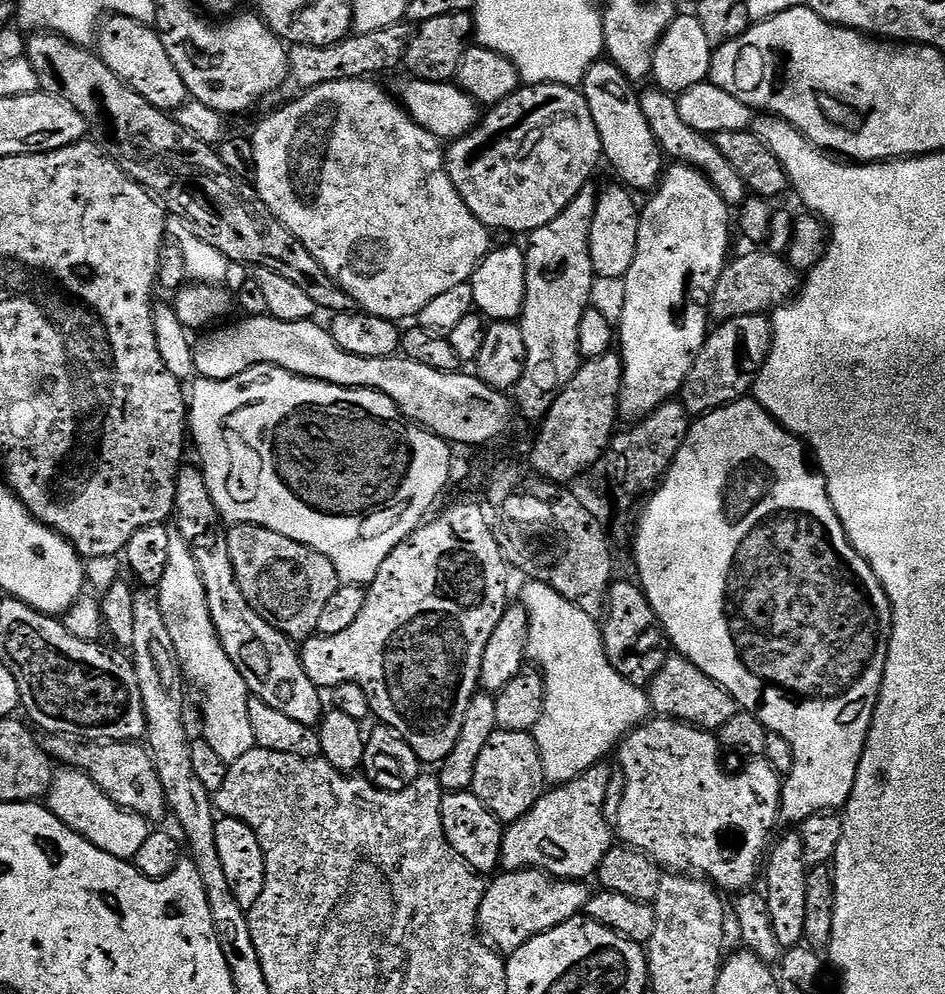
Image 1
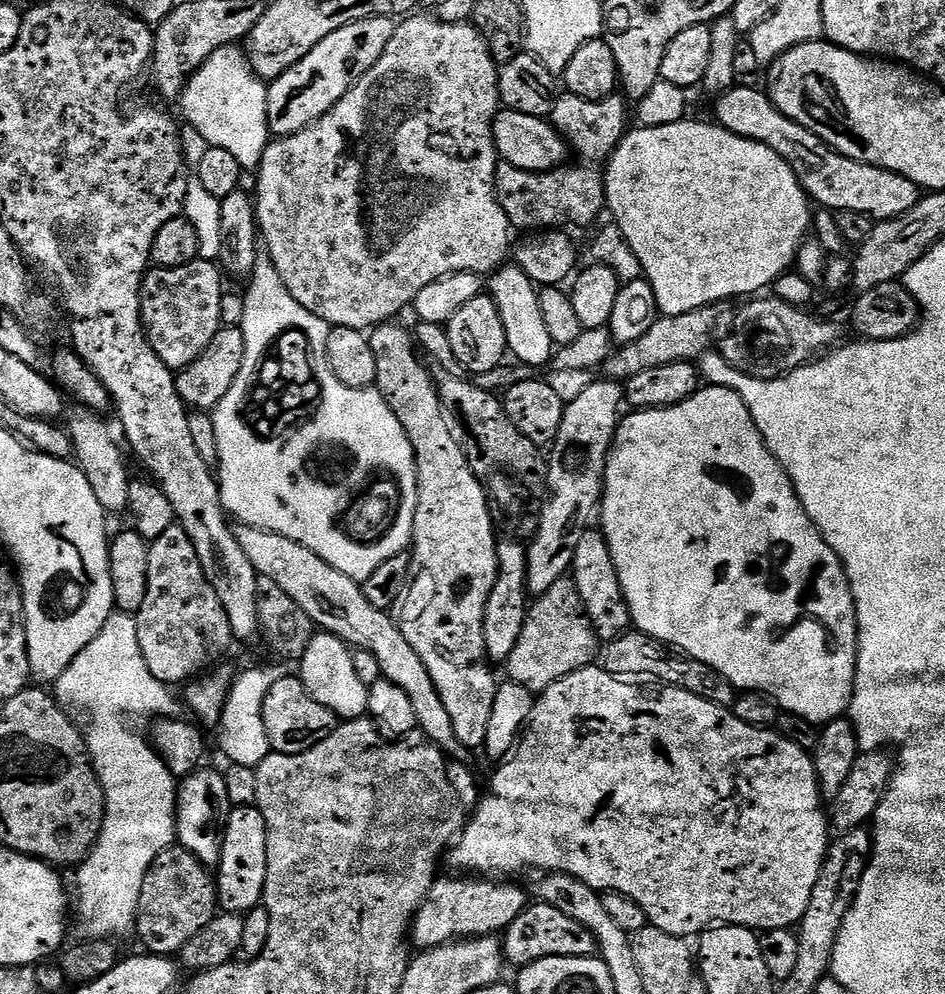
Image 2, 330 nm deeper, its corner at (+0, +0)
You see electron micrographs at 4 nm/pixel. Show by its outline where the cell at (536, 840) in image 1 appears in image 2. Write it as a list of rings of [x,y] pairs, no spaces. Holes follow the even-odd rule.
[[[472,874],[437,878],[428,891],[428,897],[412,919],[410,940],[417,949],[437,948],[452,940],[473,936],[492,936],[503,933],[522,914],[530,903],[530,896],[516,884],[503,884],[500,878],[477,878]]]

